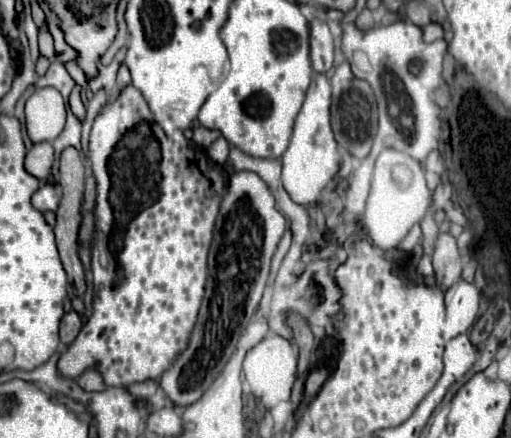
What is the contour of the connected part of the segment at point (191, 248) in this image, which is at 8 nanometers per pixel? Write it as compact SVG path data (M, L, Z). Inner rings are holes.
M126 85L114 101L106 103L98 117L94 119L94 125L92 125L92 133L90 133L90 163L92 163L92 173L94 173L94 179L96 179L96 209L94 209L94 215L96 215L96 225L98 225L98 245L96 245L96 231L94 231L94 247L92 247L92 275L94 275L94 289L98 293L96 301L94 301L94 313L92 317L88 319L88 323L82 327L80 335L62 351L60 359L58 359L58 373L62 377L68 377L68 379L76 379L78 375L82 375L82 371L94 367L104 383L108 387L122 387L122 385L130 385L130 383L142 383L142 381L156 381L160 379L160 375L164 371L168 371L172 367L172 363L178 359L178 355L188 347L190 343L190 335L192 335L192 329L196 325L196 317L198 317L198 309L200 309L200 303L202 303L202 297L204 297L204 285L206 285L206 279L208 279L208 251L210 251L210 243L212 243L212 233L214 233L214 223L216 223L216 217L218 217L218 211L220 211L220 203L222 203L222 197L224 197L224 191L228 187L228 173L220 167L214 167L210 157L206 155L204 149L198 149L194 143L190 143L182 131L176 133L174 139L168 139L168 137L160 137L154 133L154 117L152 117L152 111L144 99L144 95L134 87L134 85ZM140 121L148 121L150 127L152 127L152 139L158 141L158 149L150 149L150 143L144 141L142 147L134 147L134 145L124 145L124 135L134 129ZM114 221L124 221L124 225L128 225L126 229L126 245L124 245L124 287L112 287L114 283L114 275L118 275L118 269L116 269L116 263L110 255L110 249L108 249L108 235L112 231L112 223ZM128 257L136 257L134 265L130 267L128 271Z

